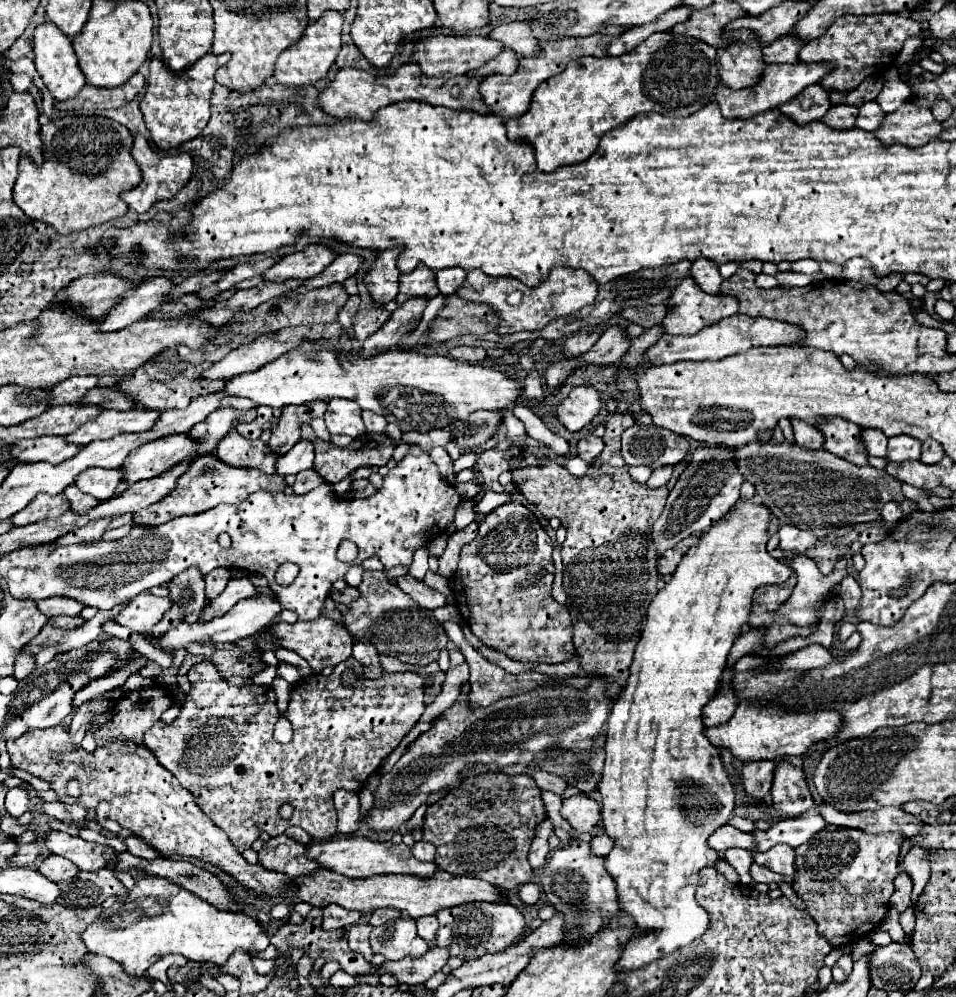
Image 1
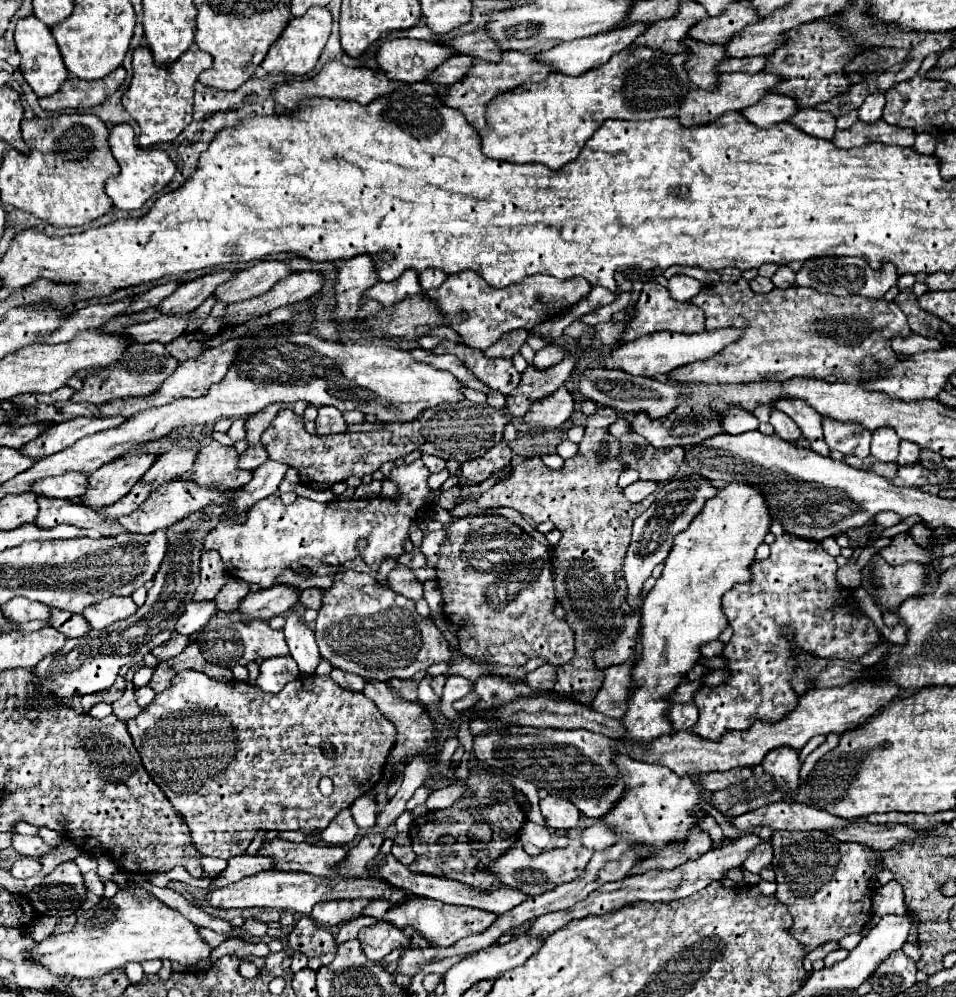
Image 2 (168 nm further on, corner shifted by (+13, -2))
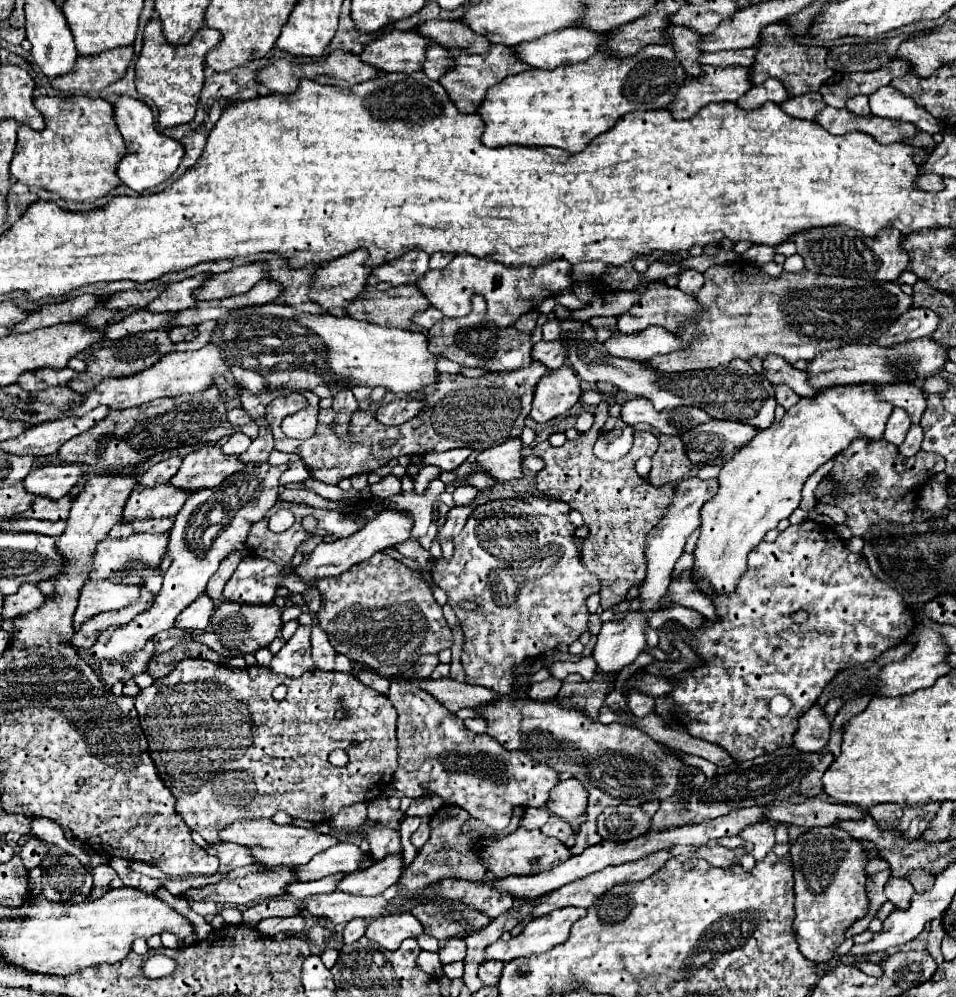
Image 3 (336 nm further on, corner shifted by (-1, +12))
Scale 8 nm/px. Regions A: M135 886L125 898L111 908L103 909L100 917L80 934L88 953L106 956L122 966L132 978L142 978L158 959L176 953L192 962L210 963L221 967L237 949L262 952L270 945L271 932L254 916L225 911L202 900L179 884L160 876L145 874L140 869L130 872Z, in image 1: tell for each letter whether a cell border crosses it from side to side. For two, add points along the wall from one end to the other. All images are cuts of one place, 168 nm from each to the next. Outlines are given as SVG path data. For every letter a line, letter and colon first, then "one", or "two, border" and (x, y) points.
A: one

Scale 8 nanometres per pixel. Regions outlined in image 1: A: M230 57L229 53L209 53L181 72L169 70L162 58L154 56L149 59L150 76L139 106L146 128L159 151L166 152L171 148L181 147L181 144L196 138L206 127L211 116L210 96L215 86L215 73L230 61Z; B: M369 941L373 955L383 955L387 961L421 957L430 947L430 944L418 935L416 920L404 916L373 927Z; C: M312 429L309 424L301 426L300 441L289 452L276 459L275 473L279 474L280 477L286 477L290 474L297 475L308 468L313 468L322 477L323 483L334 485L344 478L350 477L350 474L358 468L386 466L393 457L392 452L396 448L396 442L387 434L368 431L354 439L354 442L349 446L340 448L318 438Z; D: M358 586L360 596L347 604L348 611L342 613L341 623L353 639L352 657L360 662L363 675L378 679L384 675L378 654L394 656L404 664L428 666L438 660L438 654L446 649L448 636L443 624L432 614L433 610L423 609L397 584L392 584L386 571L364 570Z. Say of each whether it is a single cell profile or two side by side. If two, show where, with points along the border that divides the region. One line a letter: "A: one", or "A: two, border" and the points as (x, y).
A: one
B: one
C: two, border (300, 440), (305, 439), (312, 443), (314, 453), (313, 467)
D: two, border (354, 642), (361, 639), (368, 640), (378, 653)

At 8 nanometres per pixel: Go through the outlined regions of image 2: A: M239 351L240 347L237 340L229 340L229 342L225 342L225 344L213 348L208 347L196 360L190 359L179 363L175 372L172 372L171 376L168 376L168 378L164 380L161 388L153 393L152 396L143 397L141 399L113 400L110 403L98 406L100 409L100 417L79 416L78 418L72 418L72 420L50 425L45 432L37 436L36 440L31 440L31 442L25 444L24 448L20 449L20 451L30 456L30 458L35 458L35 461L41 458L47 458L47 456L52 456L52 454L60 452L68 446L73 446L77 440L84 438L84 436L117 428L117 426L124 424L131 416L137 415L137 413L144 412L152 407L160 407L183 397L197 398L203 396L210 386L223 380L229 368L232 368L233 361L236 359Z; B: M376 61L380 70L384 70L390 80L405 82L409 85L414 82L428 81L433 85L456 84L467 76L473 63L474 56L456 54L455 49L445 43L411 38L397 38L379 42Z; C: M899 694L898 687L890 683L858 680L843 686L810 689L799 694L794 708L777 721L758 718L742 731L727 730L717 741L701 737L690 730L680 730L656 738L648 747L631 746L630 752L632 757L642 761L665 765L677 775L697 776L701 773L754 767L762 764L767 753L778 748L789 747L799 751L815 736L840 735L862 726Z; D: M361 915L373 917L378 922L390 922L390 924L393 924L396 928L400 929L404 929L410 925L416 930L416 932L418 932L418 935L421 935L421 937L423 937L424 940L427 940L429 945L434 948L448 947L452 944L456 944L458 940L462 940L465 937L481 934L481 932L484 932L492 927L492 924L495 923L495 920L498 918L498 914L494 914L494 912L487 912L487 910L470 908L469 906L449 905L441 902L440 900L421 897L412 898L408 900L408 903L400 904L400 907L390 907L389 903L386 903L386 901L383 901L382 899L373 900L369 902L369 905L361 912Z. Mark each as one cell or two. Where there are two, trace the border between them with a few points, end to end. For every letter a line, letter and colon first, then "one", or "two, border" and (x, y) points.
A: two, border (100, 417), (119, 414), (128, 418)
B: two, border (455, 53), (441, 63), (426, 79)
C: one
D: one

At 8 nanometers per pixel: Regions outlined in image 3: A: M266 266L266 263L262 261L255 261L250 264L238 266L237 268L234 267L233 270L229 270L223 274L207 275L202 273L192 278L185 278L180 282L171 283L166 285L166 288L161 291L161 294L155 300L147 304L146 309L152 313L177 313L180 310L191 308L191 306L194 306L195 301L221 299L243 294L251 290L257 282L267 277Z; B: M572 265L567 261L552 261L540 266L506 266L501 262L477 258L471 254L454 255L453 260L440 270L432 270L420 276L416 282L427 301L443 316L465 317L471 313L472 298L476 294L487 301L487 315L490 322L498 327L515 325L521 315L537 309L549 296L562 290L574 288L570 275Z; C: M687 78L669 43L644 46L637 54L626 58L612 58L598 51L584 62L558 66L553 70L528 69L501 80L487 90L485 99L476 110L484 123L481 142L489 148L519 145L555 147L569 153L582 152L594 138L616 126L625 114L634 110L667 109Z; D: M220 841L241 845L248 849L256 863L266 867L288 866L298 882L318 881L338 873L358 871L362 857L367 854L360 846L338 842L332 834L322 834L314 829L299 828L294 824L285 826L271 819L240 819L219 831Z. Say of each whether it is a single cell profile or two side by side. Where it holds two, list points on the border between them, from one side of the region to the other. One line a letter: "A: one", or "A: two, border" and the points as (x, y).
A: two, border (209, 275), (192, 292), (191, 294), (196, 300)
B: one
C: one
D: two, border (338, 843), (315, 854), (304, 864), (289, 866)

